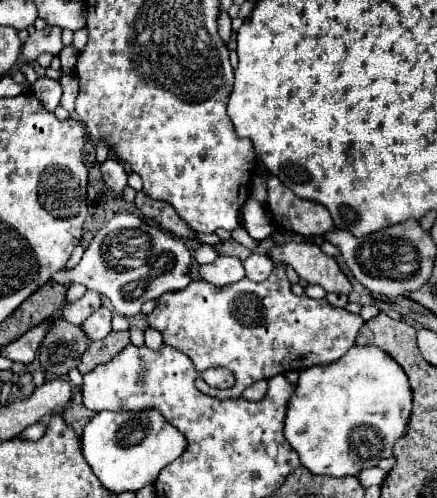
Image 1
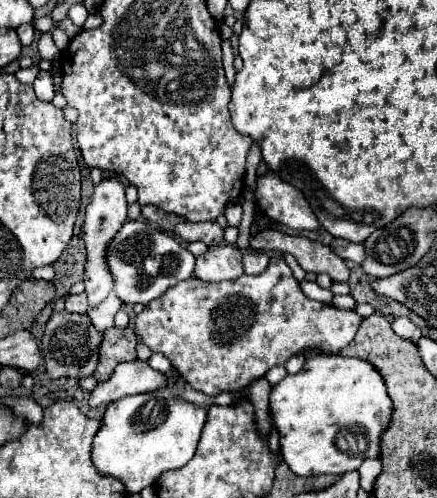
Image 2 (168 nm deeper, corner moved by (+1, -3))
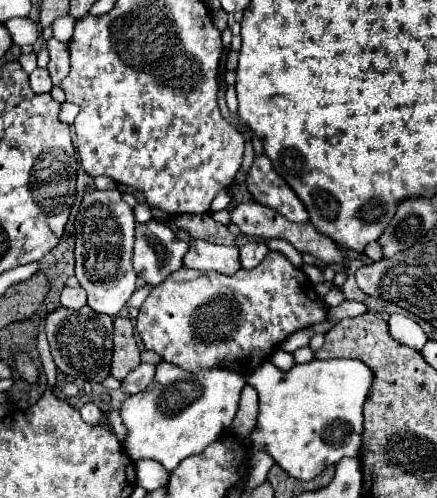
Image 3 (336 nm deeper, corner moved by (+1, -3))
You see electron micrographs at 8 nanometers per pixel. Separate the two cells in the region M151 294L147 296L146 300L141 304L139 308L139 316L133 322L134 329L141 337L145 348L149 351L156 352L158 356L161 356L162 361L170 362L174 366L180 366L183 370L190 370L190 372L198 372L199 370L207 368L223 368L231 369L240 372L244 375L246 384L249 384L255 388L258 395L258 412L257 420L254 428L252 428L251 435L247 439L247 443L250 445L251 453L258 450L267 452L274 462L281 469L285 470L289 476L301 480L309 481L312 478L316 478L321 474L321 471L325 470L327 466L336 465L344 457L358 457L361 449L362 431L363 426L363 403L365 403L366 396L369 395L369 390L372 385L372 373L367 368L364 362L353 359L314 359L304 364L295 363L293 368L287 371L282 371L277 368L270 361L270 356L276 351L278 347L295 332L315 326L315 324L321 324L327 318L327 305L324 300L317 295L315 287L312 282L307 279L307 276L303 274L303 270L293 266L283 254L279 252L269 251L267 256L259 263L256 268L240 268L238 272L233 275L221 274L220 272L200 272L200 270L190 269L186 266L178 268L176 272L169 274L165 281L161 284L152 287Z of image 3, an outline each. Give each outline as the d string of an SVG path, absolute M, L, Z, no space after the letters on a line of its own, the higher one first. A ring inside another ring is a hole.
M269 251L267 256L259 263L256 268L240 268L238 272L233 275L221 274L220 272L200 272L200 270L190 269L186 266L178 268L176 272L169 274L165 281L161 284L152 287L151 294L147 296L146 300L141 304L139 308L139 316L133 322L134 329L141 337L145 348L149 351L156 352L158 356L161 356L162 361L170 362L174 366L180 366L183 370L190 370L190 372L198 372L199 370L207 368L223 368L231 369L240 372L242 375L253 372L256 366L270 361L270 356L276 351L278 347L295 332L315 326L315 324L321 324L327 318L327 305L324 300L317 295L315 287L312 282L307 279L307 276L303 274L303 270L293 266L283 254L279 252Z
M346 358L323 360L314 359L304 364L295 363L293 368L290 368L287 371L282 371L272 364L271 361L266 361L265 363L256 366L255 369L253 369L253 372L244 375L244 378L246 384L255 388L259 402L257 420L254 428L252 428L251 435L246 441L250 445L249 448L251 453L257 452L258 450L267 452L267 454L275 460L274 462L276 462L278 466L281 466L281 469L285 470L289 476L301 481L309 481L312 478L316 478L316 476L321 474L321 471L325 470L327 466L339 463L341 458L358 457L361 449L362 431L364 430L364 416L362 413L363 403L365 403L366 396L369 395L369 390L372 385L372 373L364 362Z

